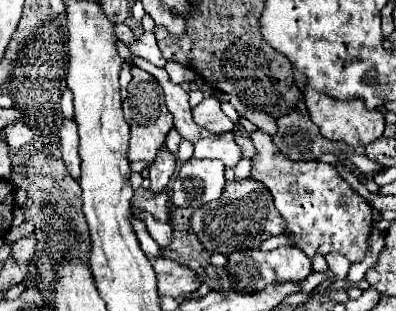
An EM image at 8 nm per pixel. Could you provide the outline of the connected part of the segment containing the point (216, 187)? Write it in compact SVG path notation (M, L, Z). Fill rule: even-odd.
M190 158L180 166L172 182L172 202L178 208L200 208L220 198L224 188L224 164L220 160Z

